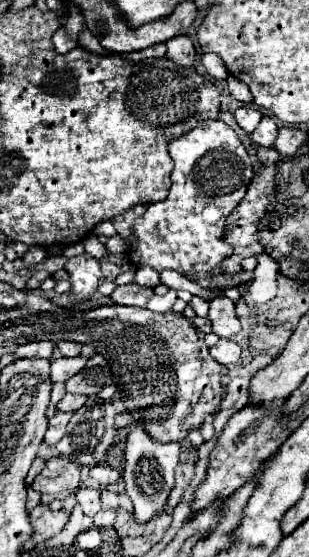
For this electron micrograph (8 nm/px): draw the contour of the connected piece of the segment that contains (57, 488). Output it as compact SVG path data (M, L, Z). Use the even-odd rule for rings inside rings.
M52 457L46 461L46 467L34 479L32 489L42 495L56 495L74 491L78 485L80 485L78 465L66 457Z

